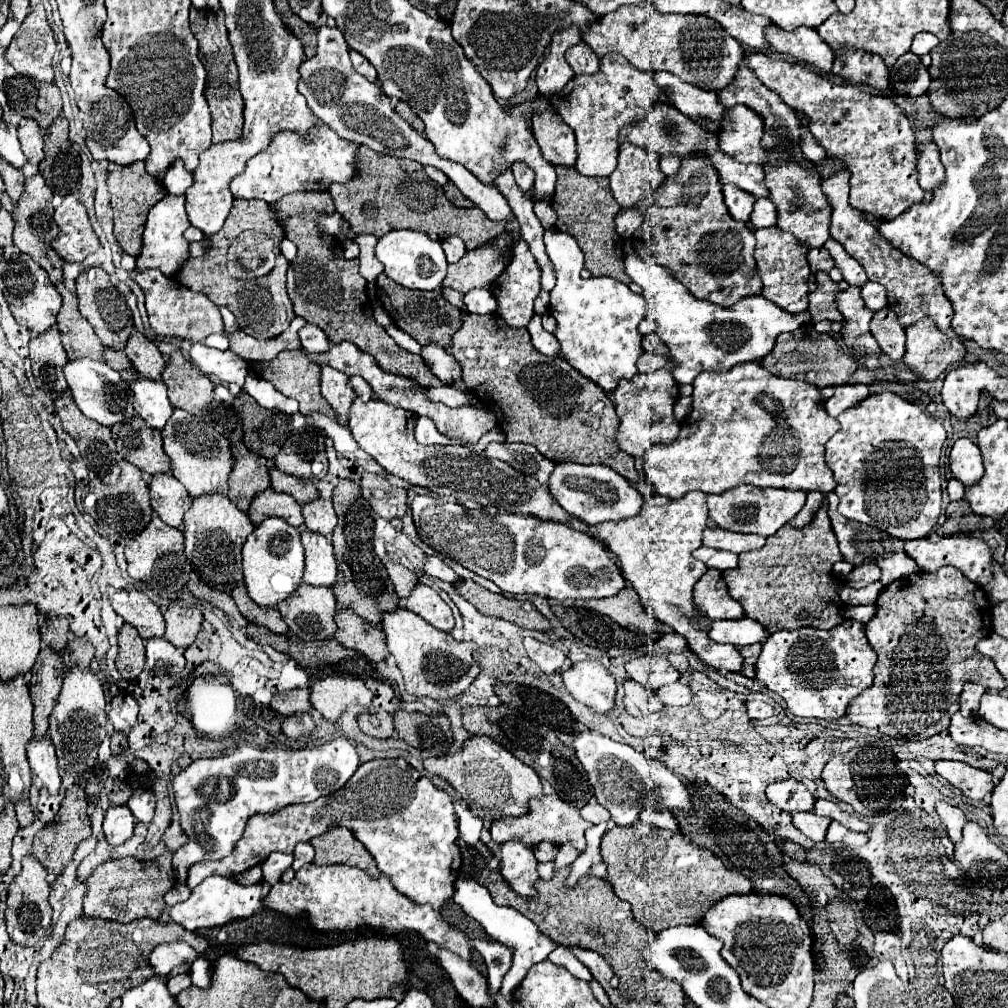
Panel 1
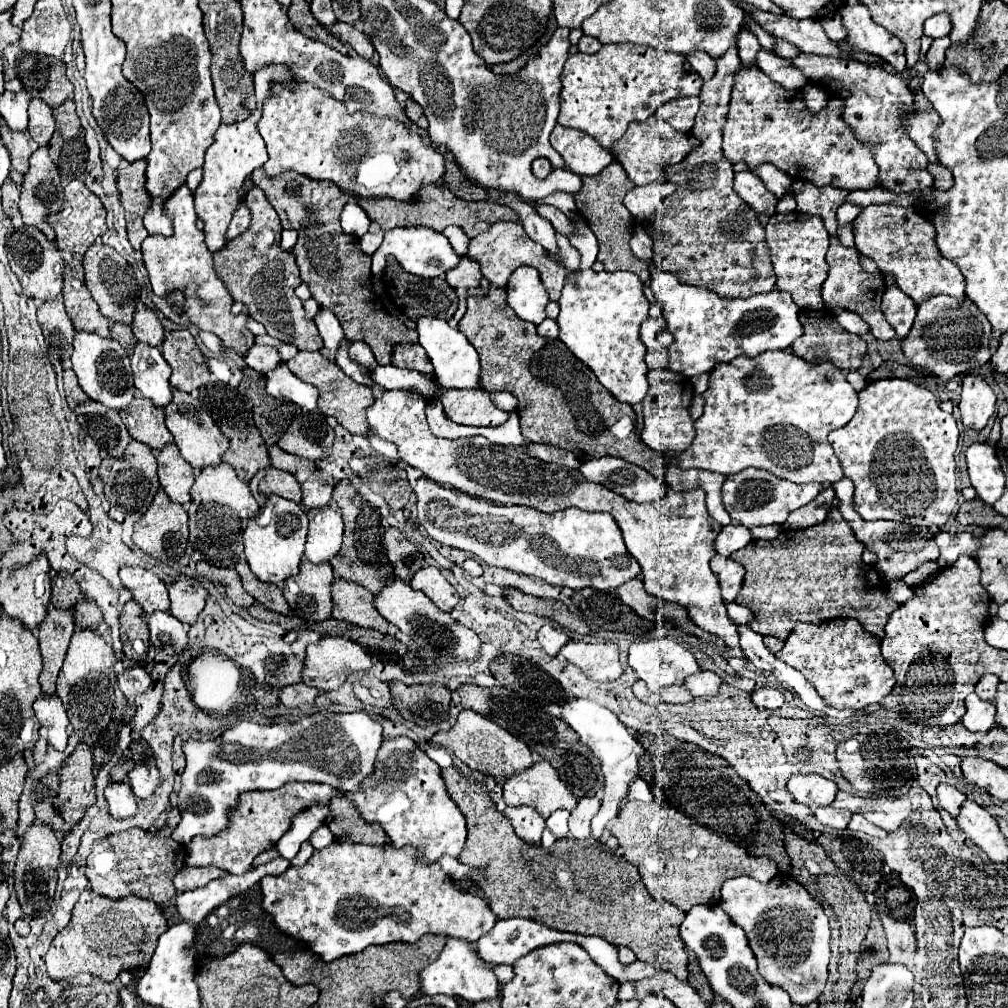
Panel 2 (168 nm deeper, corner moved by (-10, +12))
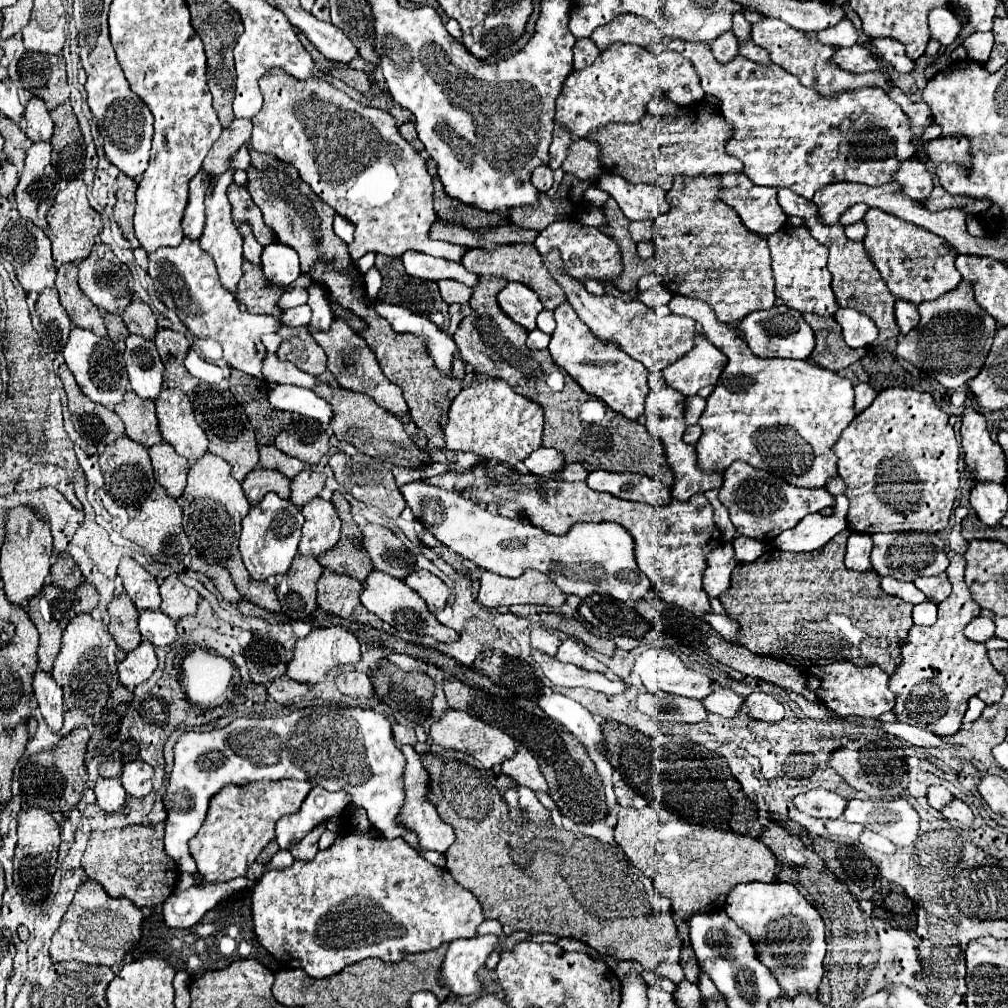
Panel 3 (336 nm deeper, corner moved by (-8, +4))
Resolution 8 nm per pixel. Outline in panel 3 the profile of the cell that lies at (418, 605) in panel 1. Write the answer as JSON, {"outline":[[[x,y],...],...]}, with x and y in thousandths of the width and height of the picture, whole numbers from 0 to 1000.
{"outline":[[[423,564],[409,566],[407,570],[403,570],[401,578],[405,582],[409,582],[423,596],[427,608],[433,610],[435,606],[440,604],[440,600],[444,596],[444,582],[440,580],[438,574],[435,574],[427,566],[423,566]]]}

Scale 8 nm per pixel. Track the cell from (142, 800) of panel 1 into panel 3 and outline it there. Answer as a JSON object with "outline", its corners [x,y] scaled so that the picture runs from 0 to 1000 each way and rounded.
{"outline":[[[139,753],[127,755],[121,761],[121,781],[131,789],[131,791],[145,791],[151,785],[151,761]]]}

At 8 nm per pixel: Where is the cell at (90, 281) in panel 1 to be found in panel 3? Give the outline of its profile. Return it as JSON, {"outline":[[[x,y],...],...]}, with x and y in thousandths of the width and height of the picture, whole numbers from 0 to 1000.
{"outline":[[[95,241],[89,255],[85,255],[83,259],[77,261],[77,279],[79,279],[79,287],[83,289],[85,295],[89,295],[89,299],[93,303],[97,303],[101,309],[105,311],[113,311],[119,313],[125,305],[125,301],[129,301],[133,287],[131,287],[131,273],[125,261],[121,261],[107,243],[103,241]]]}

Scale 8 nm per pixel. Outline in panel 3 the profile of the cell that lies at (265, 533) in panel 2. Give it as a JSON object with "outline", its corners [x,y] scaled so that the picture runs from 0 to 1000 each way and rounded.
{"outline":[[[264,489],[256,501],[248,503],[246,511],[240,515],[238,549],[250,574],[264,576],[288,564],[288,559],[296,549],[300,519],[302,513],[298,505],[288,495],[278,495],[274,489]]]}

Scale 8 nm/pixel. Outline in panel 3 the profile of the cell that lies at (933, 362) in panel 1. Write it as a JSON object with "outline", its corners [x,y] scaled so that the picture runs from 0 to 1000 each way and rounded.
{"outline":[[[952,279],[948,287],[938,293],[913,301],[913,320],[901,330],[895,332],[889,342],[889,352],[897,354],[923,374],[927,374],[940,388],[956,384],[978,358],[984,336],[988,332],[988,318],[980,313],[968,299],[962,279]]]}

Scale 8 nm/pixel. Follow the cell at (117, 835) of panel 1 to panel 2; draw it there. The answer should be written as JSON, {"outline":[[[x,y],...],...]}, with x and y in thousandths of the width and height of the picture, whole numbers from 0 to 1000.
{"outline":[[[115,777],[115,779],[107,779],[105,785],[105,795],[109,801],[109,809],[113,813],[129,813],[135,809],[137,805],[137,795],[131,789],[131,783],[127,781],[127,777]]]}

